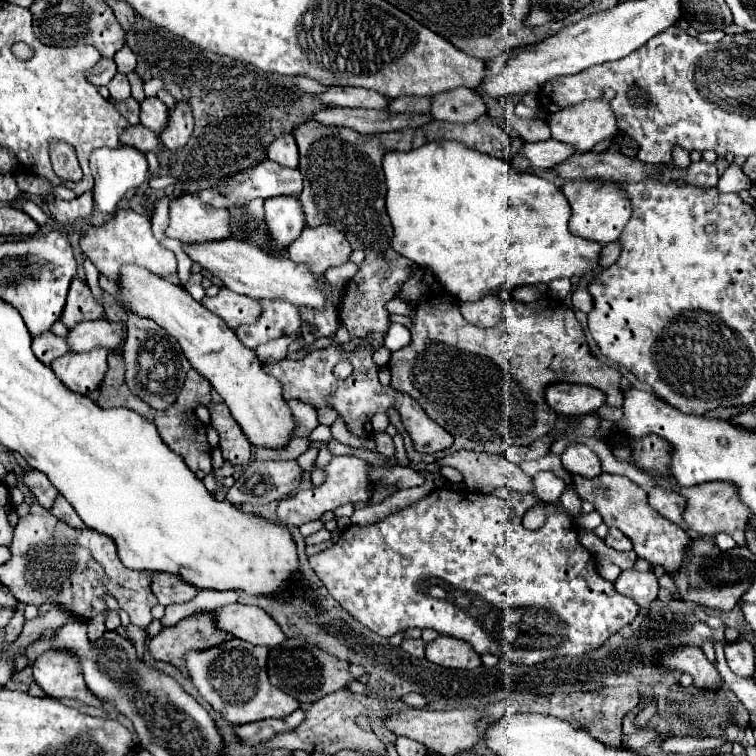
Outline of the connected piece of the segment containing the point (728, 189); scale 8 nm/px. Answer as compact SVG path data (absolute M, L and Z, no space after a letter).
M735 162L720 176L717 188L721 193L738 193L741 190L749 190L752 181Z

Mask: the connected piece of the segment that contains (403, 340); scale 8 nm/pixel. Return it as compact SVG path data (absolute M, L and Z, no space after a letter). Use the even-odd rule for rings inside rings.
M392 323L384 335L384 347L388 347L390 351L396 351L396 349L402 349L406 343L410 341L410 331L408 327L404 325L398 325L398 323Z

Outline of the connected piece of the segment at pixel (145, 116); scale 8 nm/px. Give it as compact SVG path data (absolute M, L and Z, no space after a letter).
M146 97L140 103L140 123L154 133L160 133L168 121L168 107L158 97Z

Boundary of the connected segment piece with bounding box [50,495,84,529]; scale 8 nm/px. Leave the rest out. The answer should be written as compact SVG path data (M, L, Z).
M58 495L58 497L56 497L56 501L54 501L54 505L52 505L50 513L52 513L54 517L58 517L58 519L66 521L70 527L84 529L84 523L82 523L82 521L80 521L80 517L76 515L74 507L72 507L72 505L62 497L62 495Z

